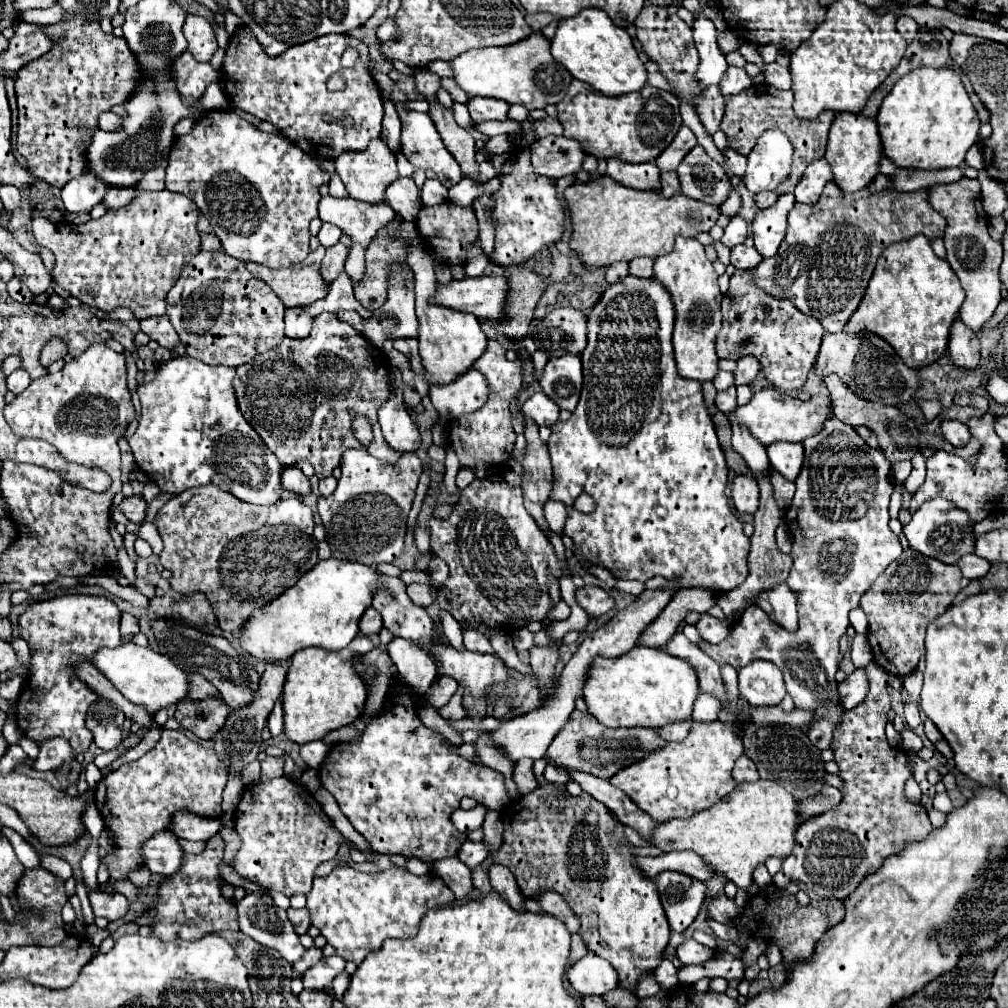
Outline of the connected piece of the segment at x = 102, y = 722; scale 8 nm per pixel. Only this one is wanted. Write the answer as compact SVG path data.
M96 699L88 711L86 727L94 733L94 743L104 751L114 749L122 741L124 713L106 699Z

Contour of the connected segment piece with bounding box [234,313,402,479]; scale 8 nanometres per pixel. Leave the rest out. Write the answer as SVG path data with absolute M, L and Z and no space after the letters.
M320 313L314 319L314 327L304 341L286 337L278 347L254 357L246 365L240 365L234 379L234 389L244 419L254 427L254 431L262 437L262 441L284 467L294 465L298 459L308 459L320 479L330 477L332 471L338 467L344 449L362 447L362 443L354 437L352 429L352 419L358 415L368 417L372 425L374 439L368 445L370 455L386 463L394 463L398 461L398 457L402 457L402 453L394 453L394 449L386 445L376 419L378 407L388 399L390 393L388 359L382 349L370 345L354 327L338 321L334 313Z

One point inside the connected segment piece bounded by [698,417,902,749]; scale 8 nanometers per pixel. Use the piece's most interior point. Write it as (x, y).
(842, 543)

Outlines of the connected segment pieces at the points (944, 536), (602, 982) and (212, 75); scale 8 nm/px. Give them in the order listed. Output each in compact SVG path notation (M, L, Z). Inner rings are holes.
M938 497L926 501L910 519L910 523L904 525L904 535L908 539L910 549L920 551L922 555L940 559L942 563L958 563L958 559L964 553L974 551L974 535L972 525L968 523L968 515L960 509L956 509L950 501ZM934 541L934 543L932 543Z
M588 953L568 969L568 981L580 995L604 995L618 987L618 973L606 959Z
M182 53L174 63L174 79L178 81L178 91L186 103L202 97L204 89L218 79L218 71L210 63L198 63L194 55Z

